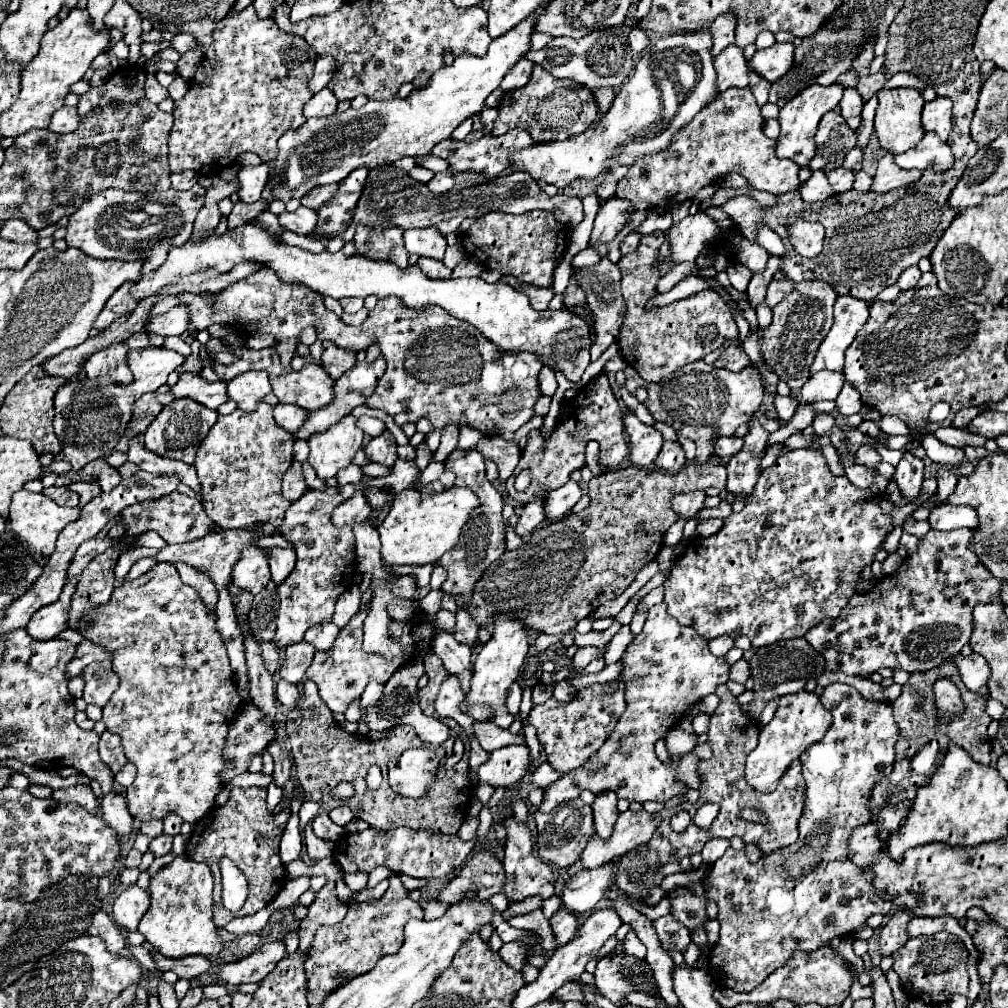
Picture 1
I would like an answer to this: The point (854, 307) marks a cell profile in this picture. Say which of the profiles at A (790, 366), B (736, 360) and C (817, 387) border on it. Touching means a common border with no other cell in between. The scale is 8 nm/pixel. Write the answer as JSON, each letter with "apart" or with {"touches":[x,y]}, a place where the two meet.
{"A":{"touches":[824,337]},"B":"apart","C":{"touches":[827,370]}}

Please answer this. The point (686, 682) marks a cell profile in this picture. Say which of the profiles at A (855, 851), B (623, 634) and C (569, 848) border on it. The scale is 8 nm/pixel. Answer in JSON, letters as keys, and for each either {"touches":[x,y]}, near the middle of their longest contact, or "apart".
{"A":"apart","B":{"touches":[626,647]},"C":{"touches":[557,806]}}

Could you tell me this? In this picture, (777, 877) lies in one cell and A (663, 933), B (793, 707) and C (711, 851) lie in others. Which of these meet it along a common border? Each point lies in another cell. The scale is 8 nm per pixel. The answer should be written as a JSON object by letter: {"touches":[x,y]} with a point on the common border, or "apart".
{"A":{"touches":[675,916]},"B":{"touches":[827,728]},"C":{"touches":[721,856]}}

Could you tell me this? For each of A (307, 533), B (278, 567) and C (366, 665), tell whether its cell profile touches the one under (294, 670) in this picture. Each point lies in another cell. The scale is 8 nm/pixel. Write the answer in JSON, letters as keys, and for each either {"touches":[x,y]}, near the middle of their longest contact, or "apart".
{"A":{"touches":[294,643]},"B":"apart","C":{"touches":[309,664]}}

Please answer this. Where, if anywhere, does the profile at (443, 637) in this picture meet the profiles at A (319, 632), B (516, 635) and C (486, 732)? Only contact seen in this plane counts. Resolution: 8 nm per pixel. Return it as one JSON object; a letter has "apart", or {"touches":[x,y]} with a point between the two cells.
{"A":"apart","B":{"touches":[470,678]},"C":"apart"}

